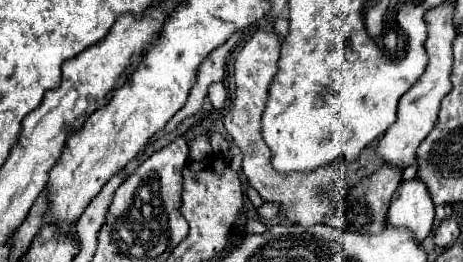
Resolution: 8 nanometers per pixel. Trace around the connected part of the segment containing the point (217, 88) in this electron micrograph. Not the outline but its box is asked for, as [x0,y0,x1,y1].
[208,83,226,109]

